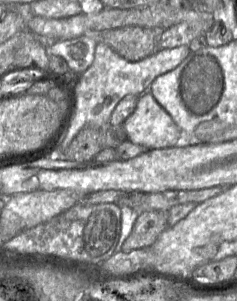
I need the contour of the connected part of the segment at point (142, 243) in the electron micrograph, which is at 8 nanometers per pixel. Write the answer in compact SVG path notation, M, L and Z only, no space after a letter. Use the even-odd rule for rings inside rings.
M145 211L139 214L130 235L122 245L123 252L151 246L168 227L168 211Z

